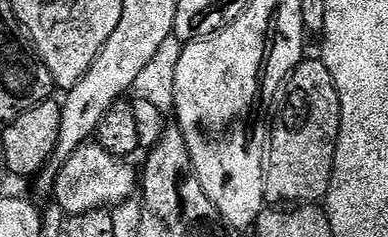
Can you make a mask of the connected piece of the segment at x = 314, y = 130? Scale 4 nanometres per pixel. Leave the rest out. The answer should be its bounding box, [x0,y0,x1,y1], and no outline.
[270,60,340,202]

